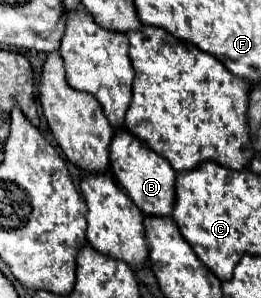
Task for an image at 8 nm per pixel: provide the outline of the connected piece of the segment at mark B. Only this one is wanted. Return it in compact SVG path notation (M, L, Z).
M126 129L116 131L112 147L110 147L110 171L118 185L130 195L134 205L150 217L170 217L174 201L176 201L176 171L172 165L160 157L158 153L150 151L142 141L130 135Z

